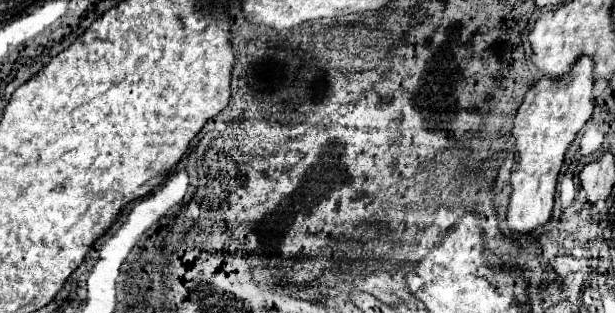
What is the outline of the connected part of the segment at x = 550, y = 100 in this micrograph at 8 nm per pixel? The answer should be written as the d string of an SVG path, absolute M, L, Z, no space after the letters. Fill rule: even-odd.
M583 56L573 70L559 80L539 80L525 94L523 104L515 114L515 164L511 170L511 196L507 208L507 226L517 234L531 234L547 224L555 204L557 176L565 160L565 152L575 140L577 132L591 118L593 112L593 62Z

